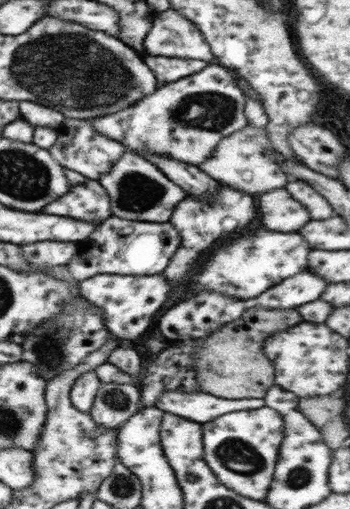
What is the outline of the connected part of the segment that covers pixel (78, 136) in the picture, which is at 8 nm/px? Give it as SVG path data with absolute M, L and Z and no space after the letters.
M66 119L64 123L57 127L58 141L52 145L50 153L52 157L62 165L68 167L72 171L78 171L83 177L96 180L100 179L102 175L110 172L110 168L120 159L120 156L128 151L125 145L119 141L108 139L100 133L96 133L88 121L76 121L76 119Z

